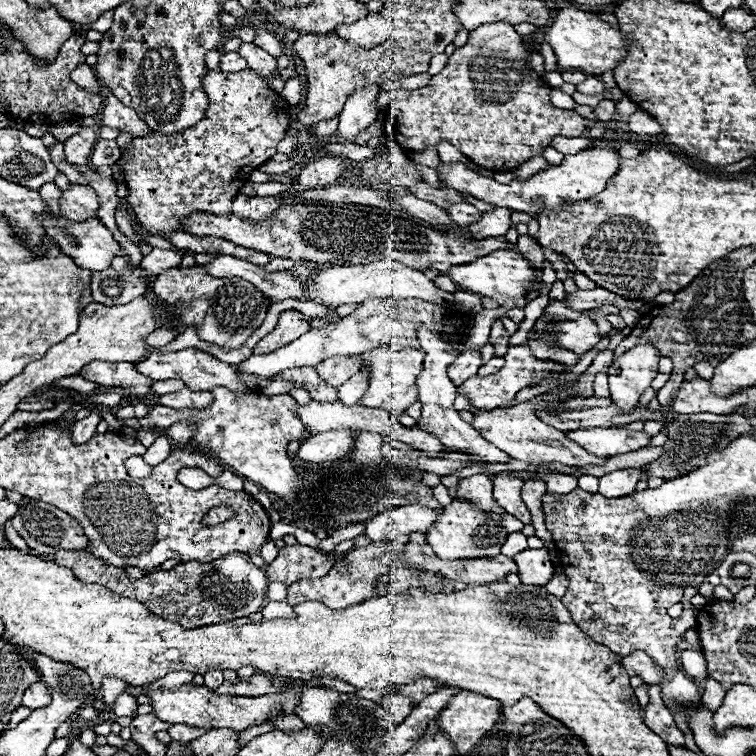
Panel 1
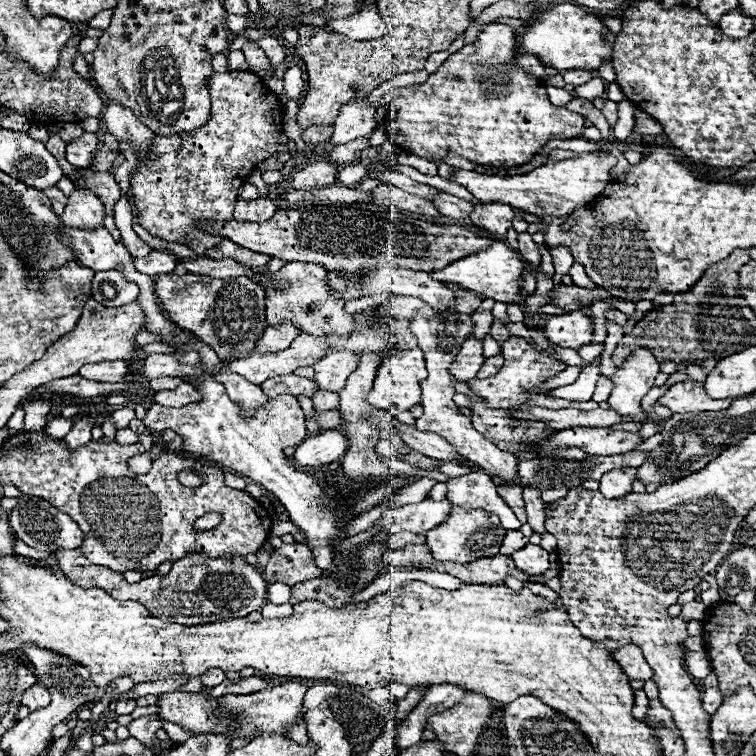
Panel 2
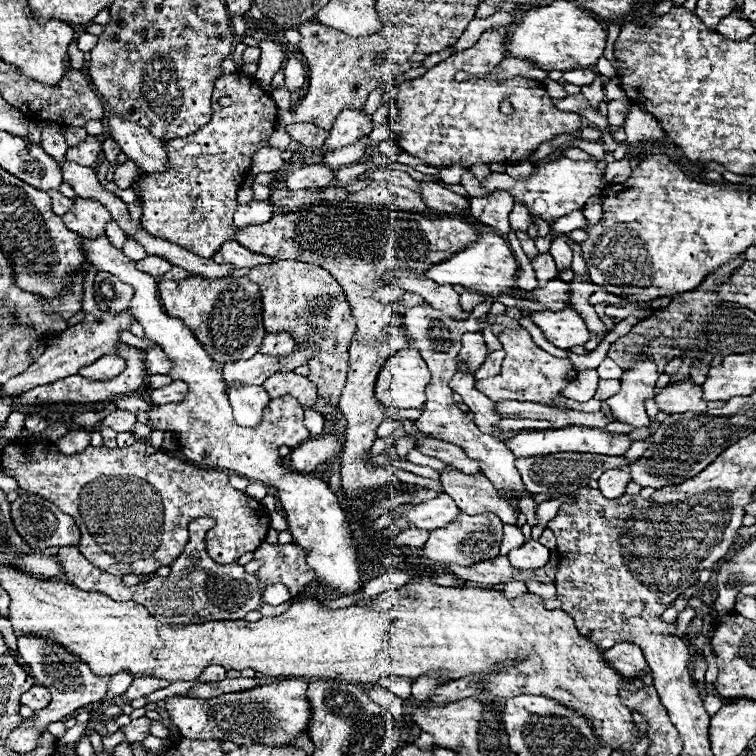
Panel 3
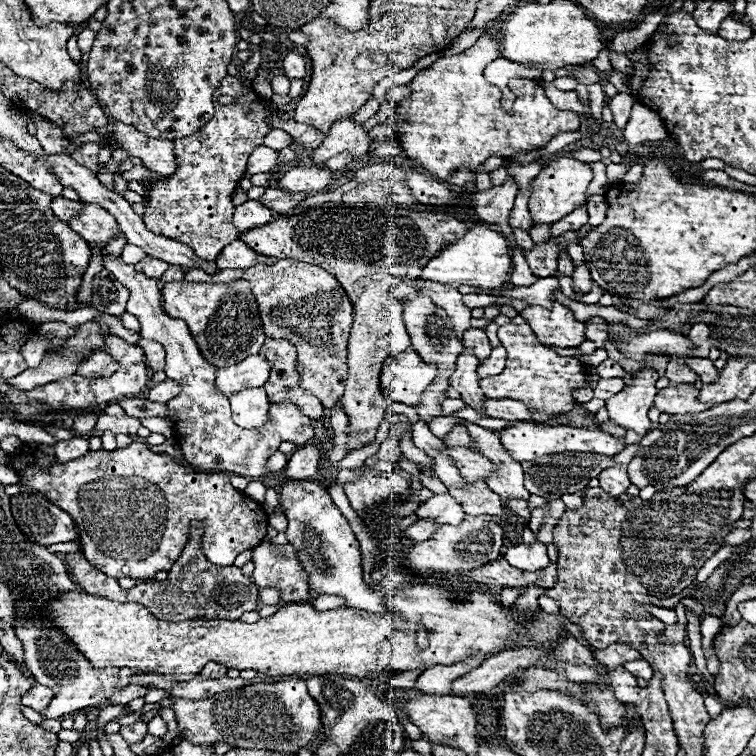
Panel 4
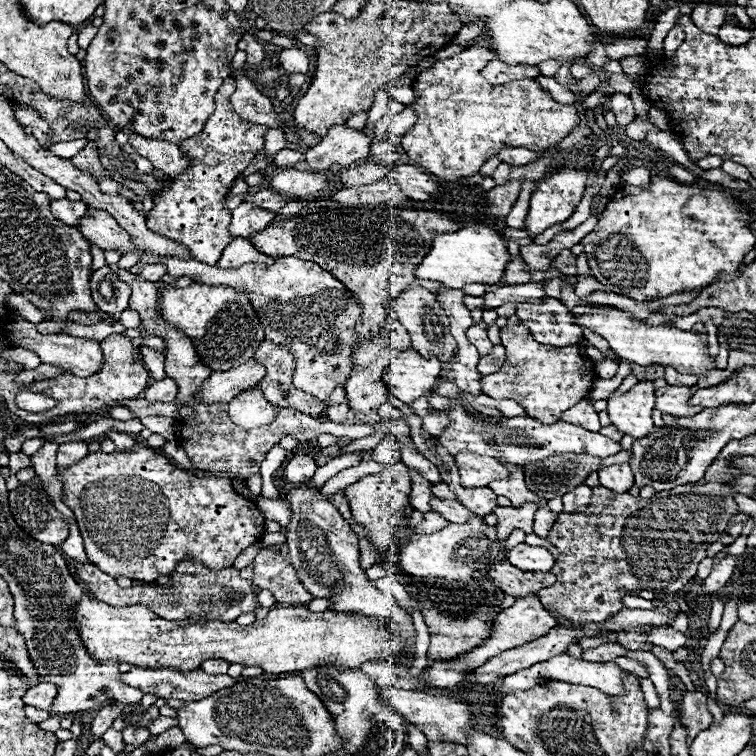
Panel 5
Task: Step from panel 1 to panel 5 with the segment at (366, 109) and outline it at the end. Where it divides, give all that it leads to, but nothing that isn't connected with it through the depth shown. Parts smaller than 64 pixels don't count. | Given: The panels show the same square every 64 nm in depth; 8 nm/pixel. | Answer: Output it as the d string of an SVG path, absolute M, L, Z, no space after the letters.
M346 124L332 126L320 140L320 144L308 150L306 162L314 172L328 170L332 164L350 166L368 156L370 144L372 138L366 136L362 130L348 128Z

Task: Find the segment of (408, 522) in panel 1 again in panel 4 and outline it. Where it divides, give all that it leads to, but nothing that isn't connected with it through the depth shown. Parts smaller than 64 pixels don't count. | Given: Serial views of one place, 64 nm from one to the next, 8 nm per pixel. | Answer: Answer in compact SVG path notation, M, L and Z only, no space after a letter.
M434 494L414 512L414 516L418 520L432 520L436 524L460 524L464 512L450 494Z

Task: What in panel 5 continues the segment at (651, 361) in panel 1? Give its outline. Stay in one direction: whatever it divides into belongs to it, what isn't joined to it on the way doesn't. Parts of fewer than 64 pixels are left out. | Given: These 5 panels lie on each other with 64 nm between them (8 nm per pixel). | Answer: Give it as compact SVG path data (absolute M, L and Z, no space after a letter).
M652 380L638 382L632 390L622 396L608 398L608 416L612 424L624 434L644 438L654 432L652 412L654 408L654 384Z

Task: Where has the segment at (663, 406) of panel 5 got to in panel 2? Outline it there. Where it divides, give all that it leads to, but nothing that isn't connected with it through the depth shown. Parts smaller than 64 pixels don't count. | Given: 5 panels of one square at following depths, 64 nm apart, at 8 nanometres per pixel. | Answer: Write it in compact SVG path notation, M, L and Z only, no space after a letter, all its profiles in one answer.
M686 380L674 384L660 400L662 406L670 408L674 414L686 414L686 412L718 412L730 408L734 398L730 400L712 400L702 382Z

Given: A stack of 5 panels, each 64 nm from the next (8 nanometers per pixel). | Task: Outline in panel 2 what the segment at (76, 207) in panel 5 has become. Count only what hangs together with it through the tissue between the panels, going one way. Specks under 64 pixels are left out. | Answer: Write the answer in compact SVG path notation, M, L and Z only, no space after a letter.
M50 186L50 188L44 188L44 192L46 192L46 196L50 198L54 212L56 212L58 216L62 216L62 210L64 210L64 204L66 204L66 196L62 194L62 190L58 190L56 186Z

